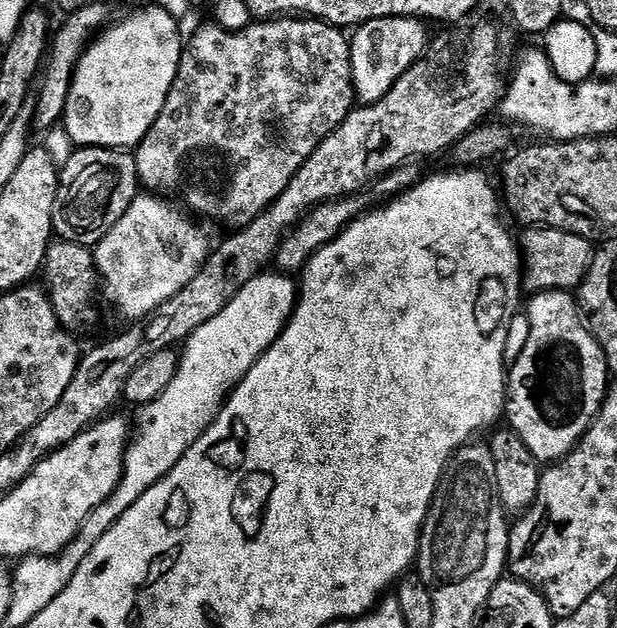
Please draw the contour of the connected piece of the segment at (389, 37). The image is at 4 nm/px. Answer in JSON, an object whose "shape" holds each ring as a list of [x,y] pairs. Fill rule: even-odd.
{"shape":[[[381,17],[377,21],[362,23],[350,36],[351,75],[355,78],[355,97],[360,104],[381,101],[393,85],[419,59],[427,54],[429,46],[428,24],[422,19]],[[395,47],[399,55],[395,55]]]}

